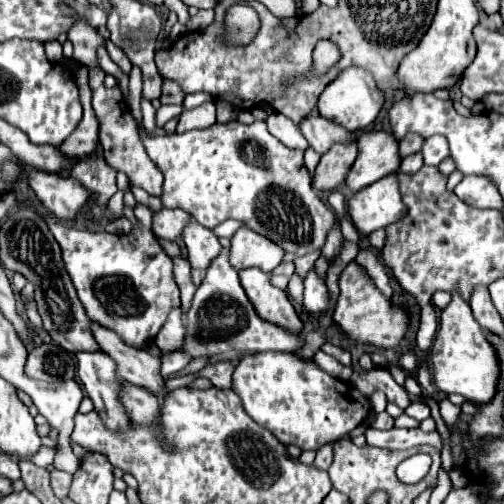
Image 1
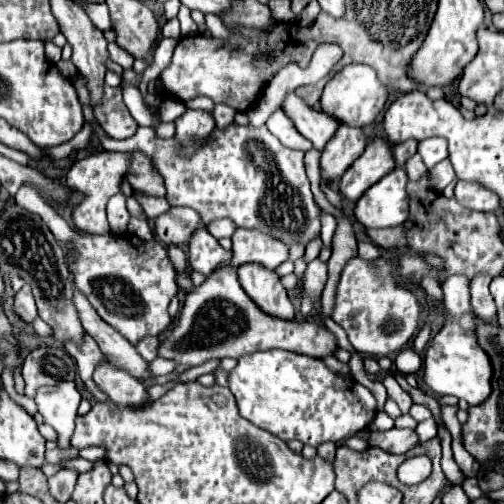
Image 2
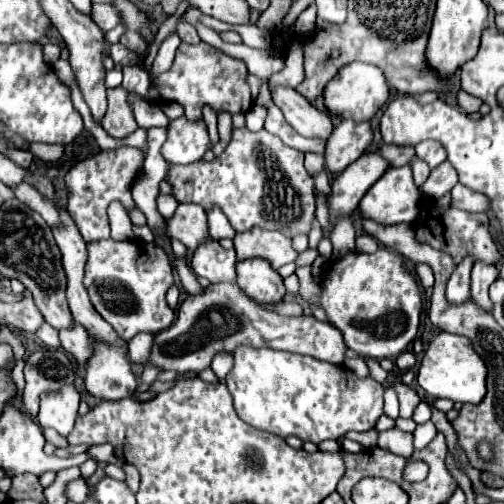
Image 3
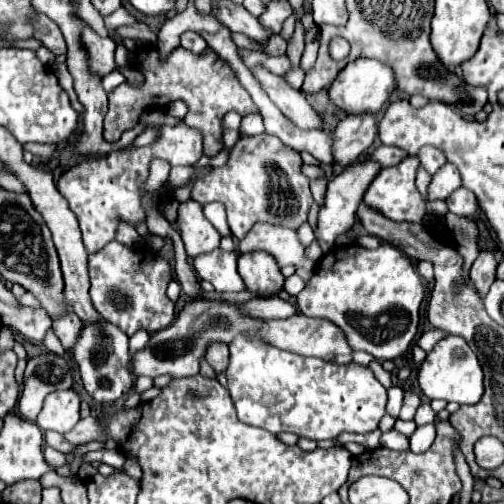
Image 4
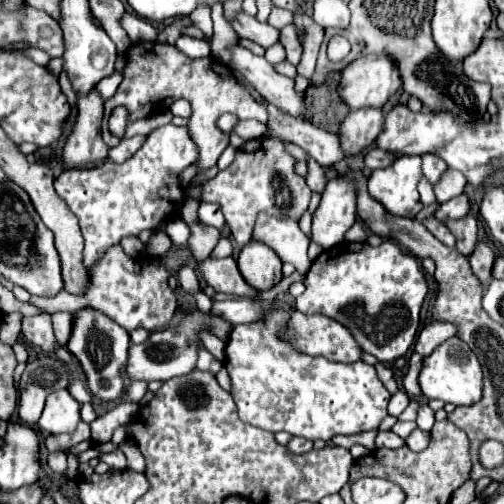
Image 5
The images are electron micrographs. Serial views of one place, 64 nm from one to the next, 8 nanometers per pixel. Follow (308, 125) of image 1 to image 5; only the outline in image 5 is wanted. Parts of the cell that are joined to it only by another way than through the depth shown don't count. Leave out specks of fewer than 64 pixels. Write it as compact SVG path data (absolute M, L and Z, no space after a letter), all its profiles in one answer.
M234 44L230 48L230 68L240 72L268 102L286 110L290 116L304 116L304 100L294 90L294 80L278 74L262 56Z

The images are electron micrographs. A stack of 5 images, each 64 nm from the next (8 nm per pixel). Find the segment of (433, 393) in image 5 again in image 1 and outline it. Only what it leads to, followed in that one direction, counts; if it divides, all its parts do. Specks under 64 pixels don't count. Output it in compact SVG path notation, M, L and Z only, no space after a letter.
M452 290L450 304L442 310L440 318L440 330L434 338L434 344L430 348L430 368L432 368L432 382L434 386L444 394L460 394L466 400L486 404L492 400L496 392L496 354L492 352L492 346L484 338L484 330L474 320L470 304L460 296L458 290Z

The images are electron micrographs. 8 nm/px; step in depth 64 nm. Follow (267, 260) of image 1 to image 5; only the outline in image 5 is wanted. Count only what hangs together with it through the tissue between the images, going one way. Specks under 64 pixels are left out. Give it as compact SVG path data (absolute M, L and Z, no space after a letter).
M266 212L258 214L252 238L268 244L274 252L278 252L282 262L294 264L302 274L306 274L312 266L306 256L310 238L300 230L298 222L288 216L270 216Z

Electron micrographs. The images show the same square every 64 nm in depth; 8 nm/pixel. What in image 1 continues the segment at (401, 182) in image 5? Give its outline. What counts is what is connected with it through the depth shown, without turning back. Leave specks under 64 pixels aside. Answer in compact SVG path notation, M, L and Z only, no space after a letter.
M388 174L352 196L348 214L362 234L386 228L406 216L406 204L402 202L400 184L396 174Z

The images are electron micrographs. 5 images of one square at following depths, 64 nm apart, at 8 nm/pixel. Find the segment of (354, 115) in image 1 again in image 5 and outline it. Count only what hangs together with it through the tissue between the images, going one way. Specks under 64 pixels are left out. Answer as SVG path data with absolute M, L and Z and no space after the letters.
M364 54L360 58L356 58L354 62L350 62L344 70L342 70L342 82L338 86L338 94L340 98L352 108L380 108L388 102L390 96L396 94L396 90L402 86L402 78L398 72L398 66L394 64L394 60L390 56L384 54Z

